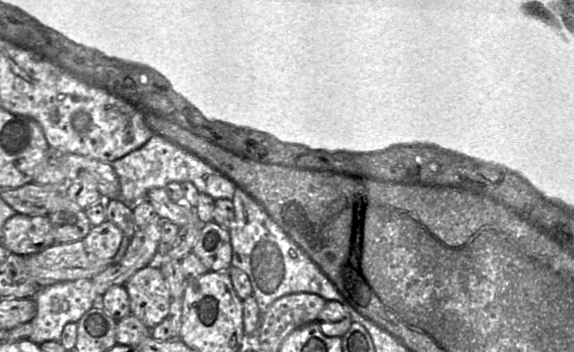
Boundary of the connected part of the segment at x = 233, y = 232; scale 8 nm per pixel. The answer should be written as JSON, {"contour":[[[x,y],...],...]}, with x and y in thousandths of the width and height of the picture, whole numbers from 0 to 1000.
{"contour":[[[411,534],[402,571],[408,585],[408,622],[397,648],[404,699],[402,759],[418,764],[434,787],[455,903],[479,852],[503,835],[551,835],[568,855],[603,861],[573,787],[439,557]]]}

